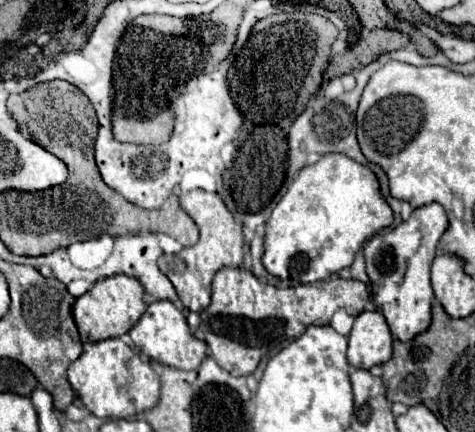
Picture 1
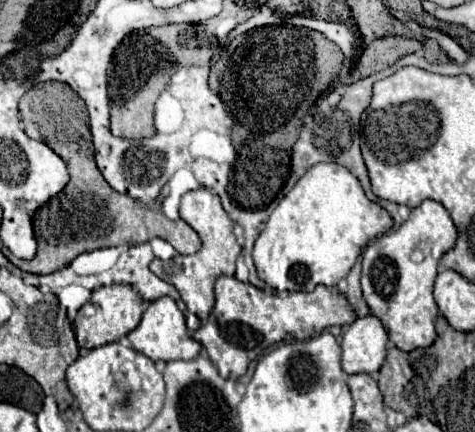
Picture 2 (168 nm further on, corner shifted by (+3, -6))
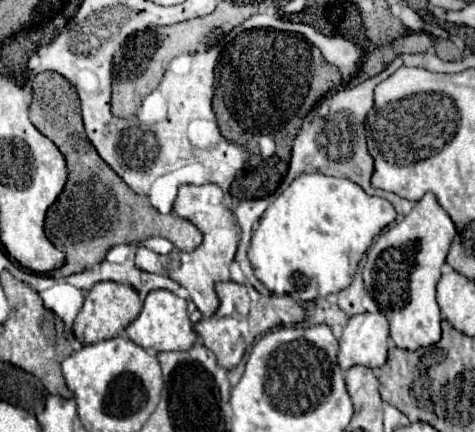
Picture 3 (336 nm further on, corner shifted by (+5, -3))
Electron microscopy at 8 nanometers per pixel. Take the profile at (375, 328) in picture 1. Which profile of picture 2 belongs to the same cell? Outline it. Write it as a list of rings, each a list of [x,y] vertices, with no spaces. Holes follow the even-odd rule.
[[[369,308],[369,315],[355,319],[347,331],[343,333],[343,343],[341,343],[343,355],[341,355],[341,367],[345,373],[375,373],[381,369],[385,355],[387,355],[387,331],[383,329],[381,321],[373,315]]]

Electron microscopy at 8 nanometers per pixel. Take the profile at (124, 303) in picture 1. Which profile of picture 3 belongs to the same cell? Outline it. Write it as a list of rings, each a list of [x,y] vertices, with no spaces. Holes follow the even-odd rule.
[[[99,282],[89,290],[89,294],[85,296],[85,304],[75,318],[75,324],[73,324],[75,338],[81,344],[95,344],[101,340],[115,338],[139,316],[141,308],[143,308],[143,302],[139,300],[137,292],[129,284]]]

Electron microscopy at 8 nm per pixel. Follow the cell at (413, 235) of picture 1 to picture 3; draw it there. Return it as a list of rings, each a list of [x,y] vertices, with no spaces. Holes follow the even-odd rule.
[[[427,192],[399,224],[383,230],[367,250],[363,282],[379,310],[389,320],[389,336],[397,348],[417,350],[439,342],[441,318],[435,286],[455,232],[451,216],[439,206],[435,194]]]

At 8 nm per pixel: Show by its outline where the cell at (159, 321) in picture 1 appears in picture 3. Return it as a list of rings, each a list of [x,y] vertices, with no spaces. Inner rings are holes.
[[[153,290],[147,294],[143,310],[135,322],[131,322],[125,330],[127,338],[133,340],[141,348],[153,348],[155,352],[169,352],[169,350],[189,350],[197,334],[193,332],[193,324],[187,316],[187,302],[175,296],[169,290]]]

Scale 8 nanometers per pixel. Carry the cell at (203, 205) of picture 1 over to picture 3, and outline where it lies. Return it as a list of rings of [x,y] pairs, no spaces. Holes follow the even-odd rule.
[[[207,182],[197,185],[189,184],[189,186],[181,186],[181,188],[179,188],[179,194],[177,194],[177,200],[175,200],[175,206],[173,206],[173,210],[177,212],[177,216],[183,216],[183,218],[187,218],[189,222],[197,224],[197,228],[203,232],[203,242],[201,242],[201,246],[195,248],[195,250],[191,252],[173,251],[171,254],[160,255],[151,252],[151,250],[147,250],[145,246],[139,244],[135,256],[135,266],[141,268],[141,270],[145,270],[145,272],[151,272],[151,274],[169,276],[169,278],[173,278],[177,284],[181,284],[183,288],[187,288],[189,298],[195,302],[195,306],[199,308],[199,312],[207,318],[207,316],[211,316],[211,314],[217,310],[217,306],[219,306],[219,298],[217,298],[217,294],[215,294],[215,282],[229,280],[229,264],[231,264],[233,258],[235,258],[235,250],[237,250],[237,242],[239,242],[239,236],[237,236],[237,224],[235,224],[235,220],[233,220],[233,212],[231,212],[231,210],[235,212],[234,214],[236,217],[239,217],[241,199],[236,199],[229,191],[231,204],[235,204],[235,208],[229,208],[229,206],[225,204],[225,192],[223,192],[221,188],[217,188],[217,185],[201,186],[205,184],[211,183]]]

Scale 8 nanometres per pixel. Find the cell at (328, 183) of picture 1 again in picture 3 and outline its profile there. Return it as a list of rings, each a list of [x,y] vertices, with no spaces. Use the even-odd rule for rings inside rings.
[[[321,172],[301,174],[293,180],[285,178],[287,174],[281,182],[285,186],[280,184],[278,188],[291,186],[271,206],[268,196],[241,199],[239,217],[231,210],[237,227],[243,228],[245,224],[253,227],[249,262],[255,276],[267,290],[291,294],[305,302],[347,288],[373,238],[395,220],[395,208],[383,198],[365,194],[349,178],[335,178]]]

